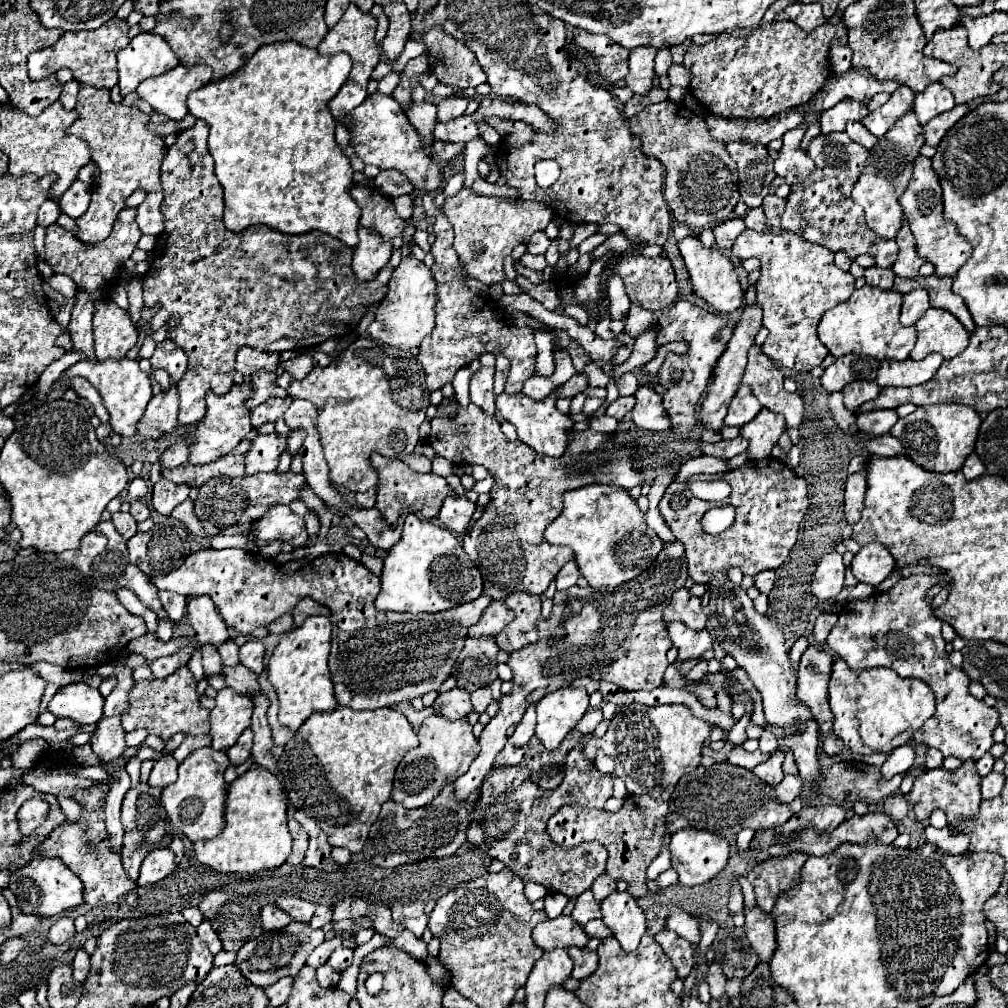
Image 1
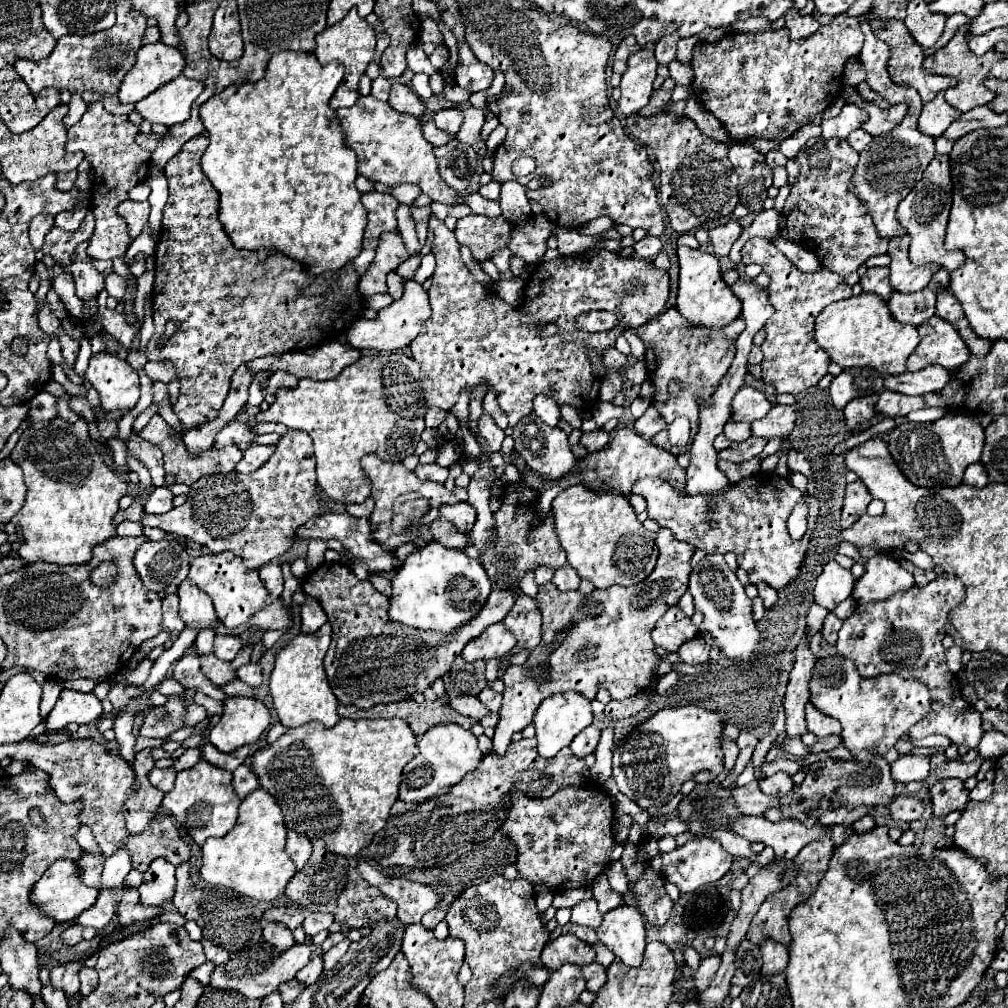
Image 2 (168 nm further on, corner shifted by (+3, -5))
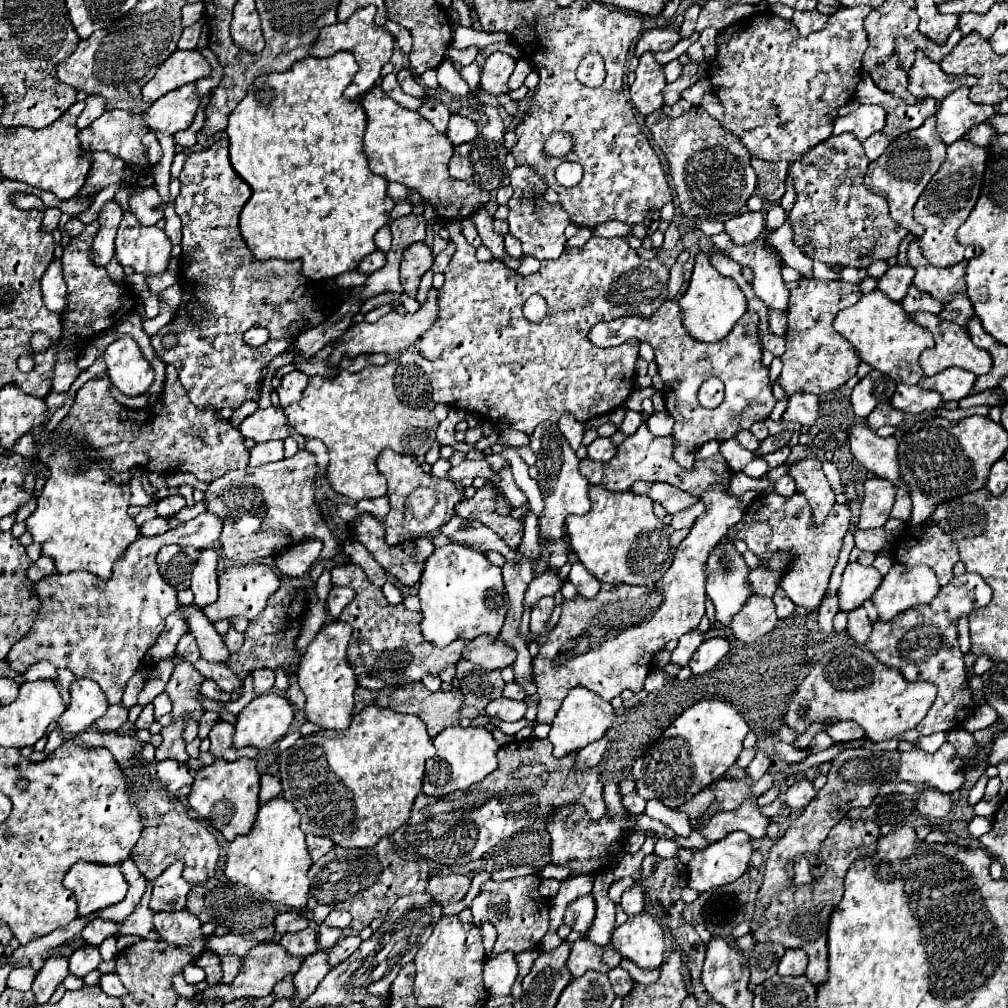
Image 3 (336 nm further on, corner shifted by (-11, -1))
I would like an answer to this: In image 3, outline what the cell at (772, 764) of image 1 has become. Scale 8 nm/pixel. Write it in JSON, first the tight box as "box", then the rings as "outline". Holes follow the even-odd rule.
{"box":[783,779,815,809],"outline":[[[799,779],[795,781],[791,787],[787,787],[787,791],[783,793],[785,803],[791,809],[803,809],[811,799],[815,797],[815,789],[813,783],[809,779]]]}

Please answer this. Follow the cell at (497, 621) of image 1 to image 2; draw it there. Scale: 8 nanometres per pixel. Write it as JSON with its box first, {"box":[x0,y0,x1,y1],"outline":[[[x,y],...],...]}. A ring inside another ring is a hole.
{"box":[461,623,513,663],"outline":[[[497,623],[487,627],[477,639],[469,641],[461,653],[461,657],[471,663],[471,661],[489,661],[495,657],[501,657],[513,649],[513,633],[505,629],[505,623]]]}

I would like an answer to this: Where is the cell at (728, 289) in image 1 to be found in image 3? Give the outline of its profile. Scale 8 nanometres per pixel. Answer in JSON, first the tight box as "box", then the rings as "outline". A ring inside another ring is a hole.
{"box":[679,251,747,343],"outline":[[[699,251],[695,257],[695,269],[689,281],[689,289],[687,293],[679,299],[681,305],[681,313],[683,313],[683,325],[687,329],[687,333],[697,339],[697,341],[707,341],[707,343],[715,343],[721,341],[737,323],[737,319],[747,311],[747,299],[743,295],[743,291],[739,289],[739,285],[729,279],[723,277],[709,261],[709,255]]]}

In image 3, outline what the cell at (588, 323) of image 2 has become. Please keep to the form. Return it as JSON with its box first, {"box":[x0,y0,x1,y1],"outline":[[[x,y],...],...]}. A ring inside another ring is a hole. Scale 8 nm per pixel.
{"box":[589,299,775,467],"outline":[[[667,299],[663,305],[653,313],[653,317],[621,317],[613,321],[597,323],[589,339],[597,347],[615,347],[625,343],[627,339],[635,337],[639,341],[651,343],[655,349],[655,363],[659,367],[659,375],[663,377],[663,397],[665,407],[675,419],[673,427],[673,457],[679,461],[681,467],[693,465],[693,447],[699,447],[707,441],[725,441],[731,439],[737,431],[749,429],[755,421],[765,419],[771,409],[775,407],[775,399],[769,385],[769,371],[761,363],[761,345],[757,337],[759,315],[755,311],[747,311],[731,333],[717,343],[703,343],[695,341],[683,329],[683,319],[676,300]],[[709,377],[717,377],[725,385],[725,399],[717,409],[705,409],[697,401],[697,391],[701,383]]]}

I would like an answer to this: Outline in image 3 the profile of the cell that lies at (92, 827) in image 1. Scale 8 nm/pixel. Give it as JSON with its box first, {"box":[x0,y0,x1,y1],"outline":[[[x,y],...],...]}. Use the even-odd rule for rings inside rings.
{"box":[153,909,205,957],"outline":[[[187,909],[175,913],[153,913],[153,925],[161,939],[167,943],[189,947],[195,957],[203,951],[205,937],[199,923],[201,921],[193,913],[187,913]]]}

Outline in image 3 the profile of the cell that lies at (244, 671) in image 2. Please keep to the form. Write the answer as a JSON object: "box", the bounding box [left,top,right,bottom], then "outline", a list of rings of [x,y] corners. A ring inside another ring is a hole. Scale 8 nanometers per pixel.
{"box":[253,669,275,695],"outline":[[[255,669],[253,671],[253,685],[255,685],[255,693],[257,695],[263,695],[267,693],[275,683],[275,675],[271,669]]]}

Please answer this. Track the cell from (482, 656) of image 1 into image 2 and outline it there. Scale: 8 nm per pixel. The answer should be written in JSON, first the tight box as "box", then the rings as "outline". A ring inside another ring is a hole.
{"box":[443,657,487,697],"outline":[[[457,657],[451,671],[443,675],[443,681],[445,681],[445,691],[449,697],[479,695],[487,687],[485,661],[467,663],[461,657]]]}

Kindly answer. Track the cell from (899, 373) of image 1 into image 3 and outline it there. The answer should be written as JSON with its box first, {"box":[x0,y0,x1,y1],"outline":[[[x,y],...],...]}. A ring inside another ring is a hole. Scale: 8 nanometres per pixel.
{"box":[919,367,975,401],"outline":[[[951,367],[951,369],[945,369],[943,373],[937,373],[935,377],[923,377],[919,385],[923,389],[939,391],[943,401],[959,401],[959,399],[967,397],[973,383],[975,383],[973,373]]]}

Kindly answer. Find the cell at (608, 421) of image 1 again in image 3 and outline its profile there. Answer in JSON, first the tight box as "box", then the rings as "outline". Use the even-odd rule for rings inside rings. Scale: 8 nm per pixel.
{"box":[587,437,617,461],"outline":[[[597,437],[587,449],[593,461],[609,461],[617,451],[617,447],[611,443],[609,437]]]}

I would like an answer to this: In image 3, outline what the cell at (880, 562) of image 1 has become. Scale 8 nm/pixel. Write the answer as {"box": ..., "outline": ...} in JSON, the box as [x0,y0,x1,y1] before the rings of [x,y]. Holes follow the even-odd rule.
{"box":[871,563,939,621],"outline":[[[895,563],[871,599],[879,611],[879,619],[891,621],[909,607],[929,603],[937,591],[939,581],[931,567]]]}

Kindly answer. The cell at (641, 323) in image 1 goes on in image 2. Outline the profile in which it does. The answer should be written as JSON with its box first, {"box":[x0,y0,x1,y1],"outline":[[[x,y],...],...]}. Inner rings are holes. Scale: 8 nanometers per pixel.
{"box":[599,371,623,403],"outline":[[[619,371],[607,373],[607,375],[603,377],[603,387],[601,387],[599,399],[611,403],[611,401],[615,399],[615,395],[621,391],[621,385],[623,385],[623,381],[621,381],[621,373],[619,373]]]}

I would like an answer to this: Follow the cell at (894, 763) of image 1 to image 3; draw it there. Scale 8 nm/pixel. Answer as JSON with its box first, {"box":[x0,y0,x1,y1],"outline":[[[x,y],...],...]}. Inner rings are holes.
{"box":[899,743,963,793],"outline":[[[945,743],[935,753],[925,753],[915,749],[911,753],[901,753],[899,779],[909,783],[929,783],[931,787],[953,793],[963,785],[963,761],[957,757],[951,743]]]}

